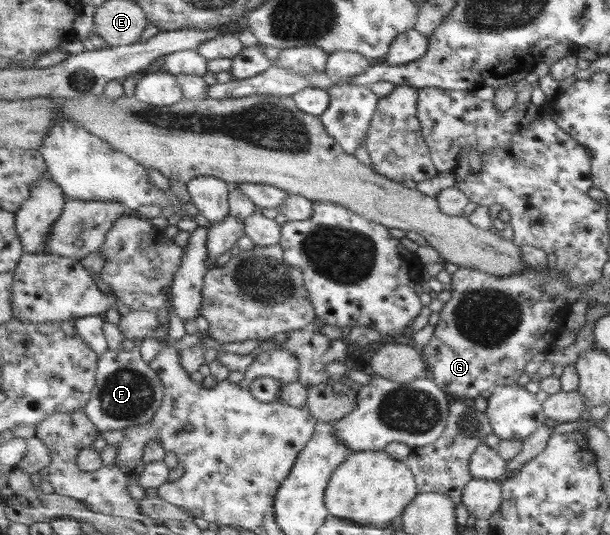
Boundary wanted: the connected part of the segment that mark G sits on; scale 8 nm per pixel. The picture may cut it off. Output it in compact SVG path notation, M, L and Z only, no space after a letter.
M527 245L522 247L522 255L524 256L524 260L526 260L526 264L530 266L530 269L526 273L521 273L520 275L502 277L469 267L460 267L452 274L452 296L439 312L440 320L438 321L428 344L420 349L422 356L426 361L427 377L433 379L441 388L443 388L443 390L445 390L445 392L447 392L447 394L449 394L449 396L451 396L451 398L469 402L474 398L479 398L479 396L488 399L490 396L494 395L494 392L498 387L515 385L517 380L521 378L521 374L525 372L527 362L533 360L535 354L539 354L539 352L546 354L551 349L551 343L563 330L564 321L569 314L571 304L566 298L558 300L557 296L547 294L547 292L543 292L543 288L541 288L541 282L539 282L540 272L542 272L544 268L548 268L547 264L549 264L549 260L547 260L549 256L547 256L547 253L548 252L545 252L542 248L537 248L536 246Z

